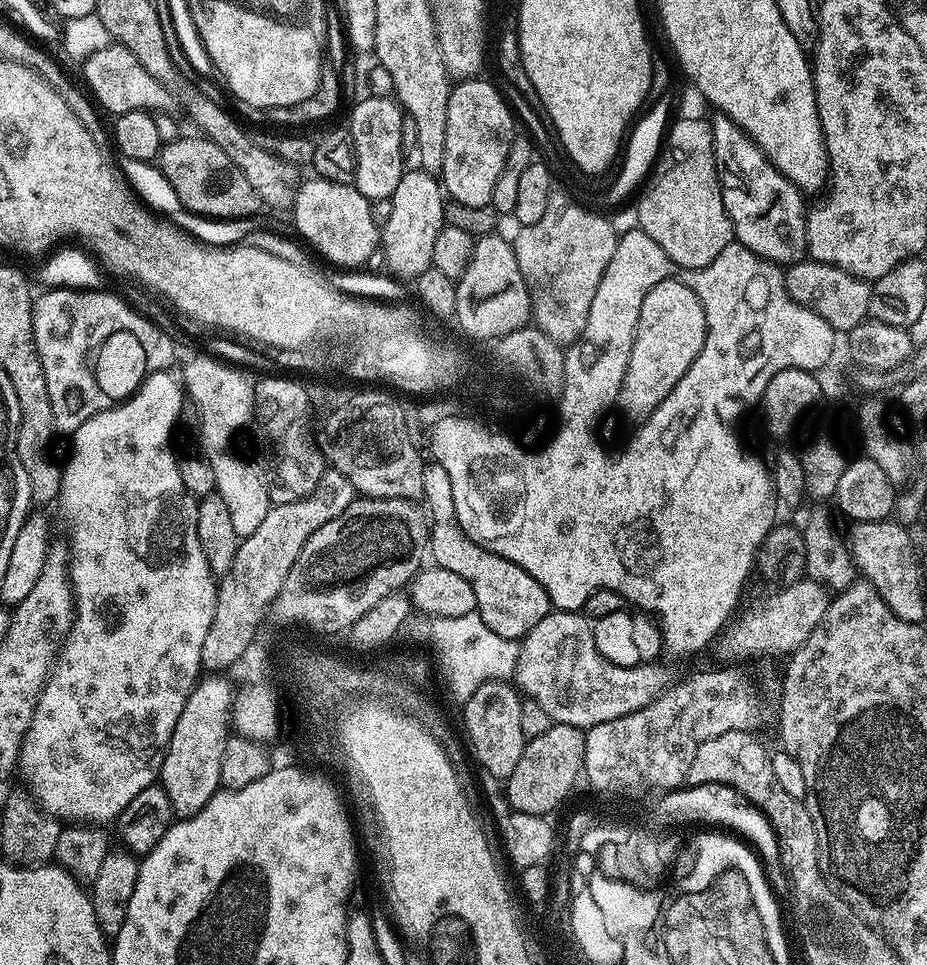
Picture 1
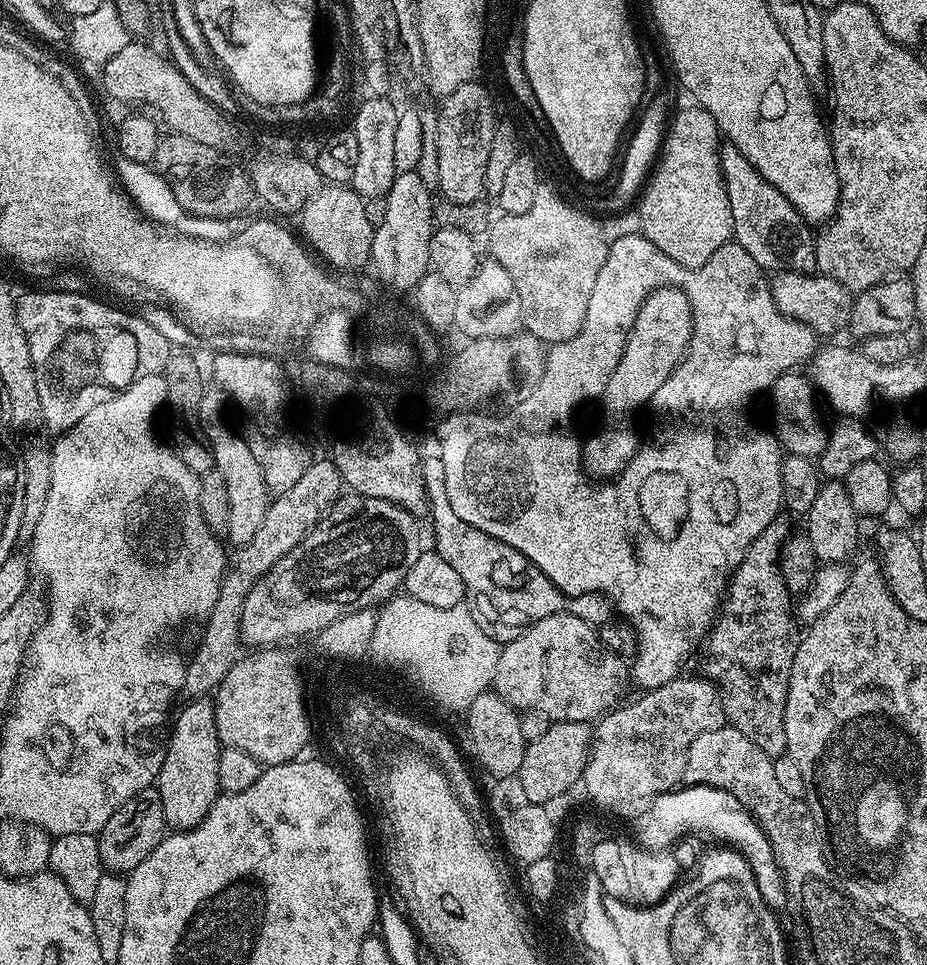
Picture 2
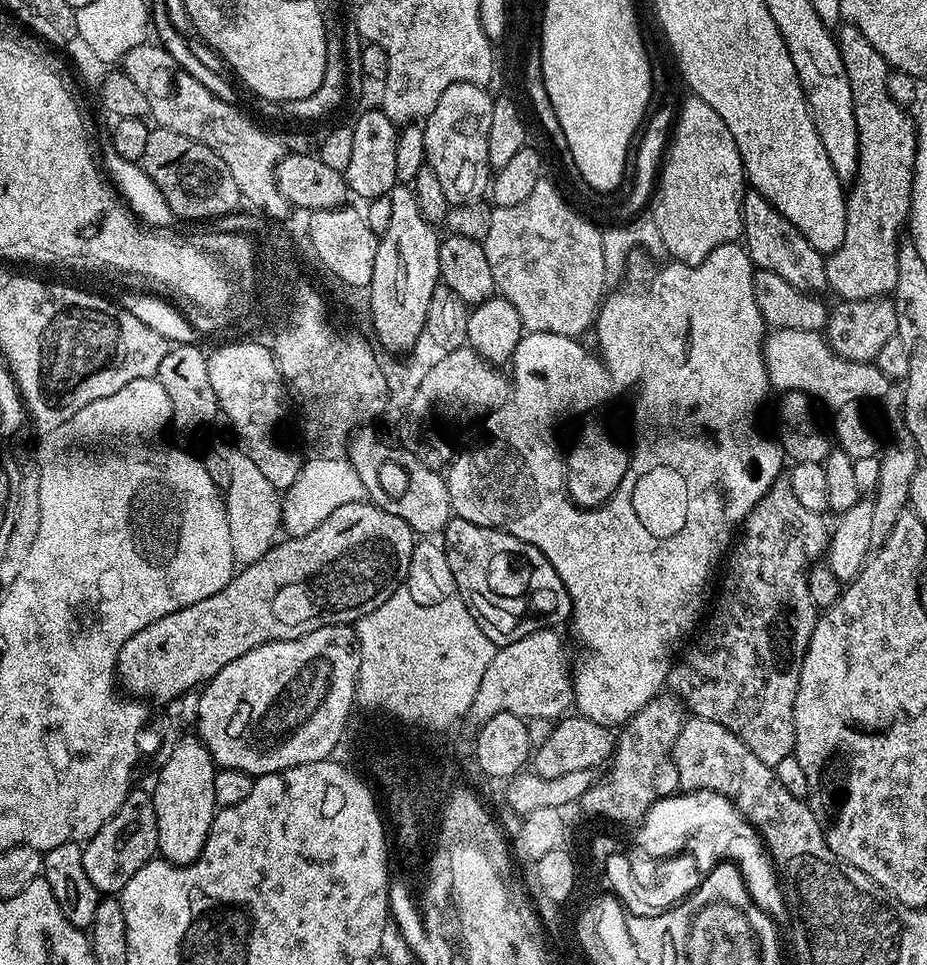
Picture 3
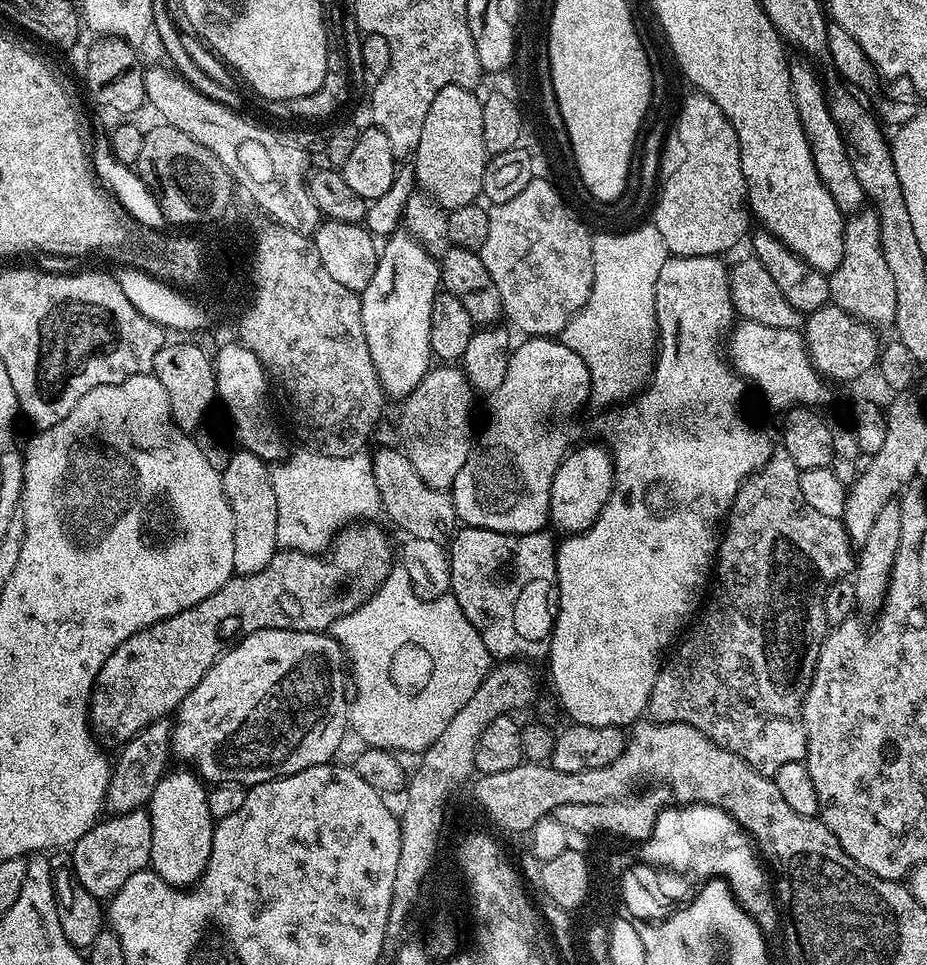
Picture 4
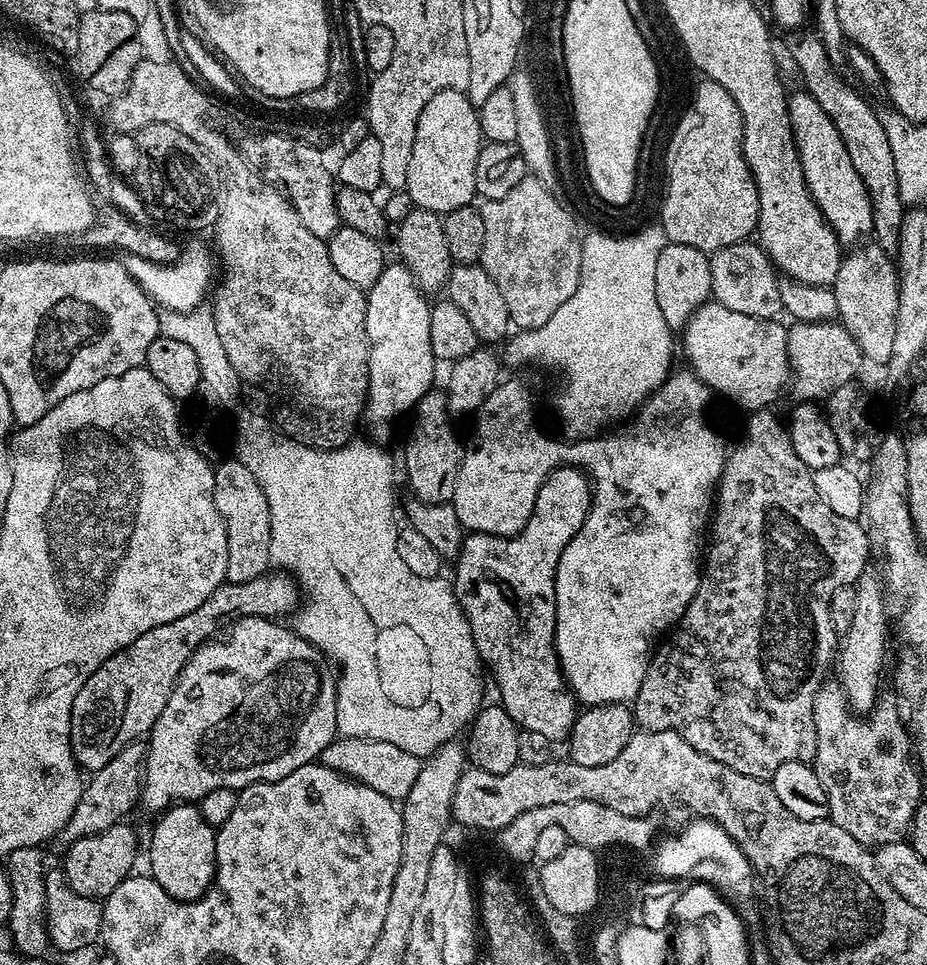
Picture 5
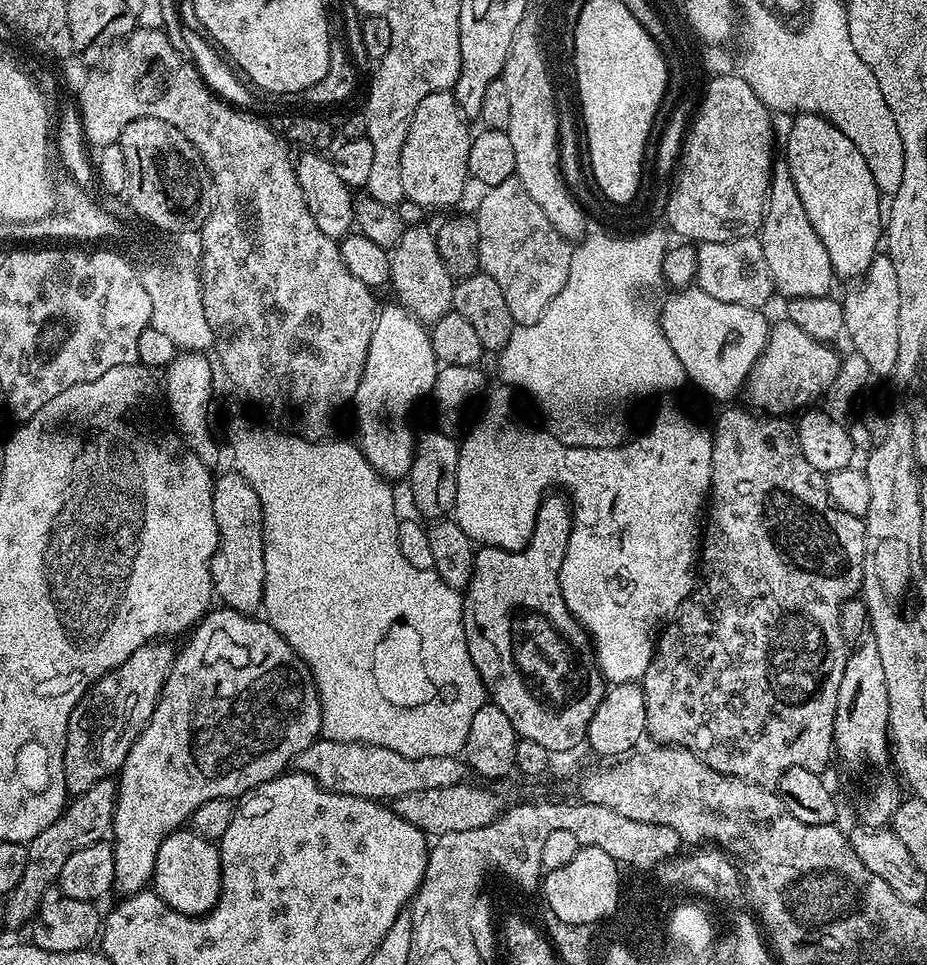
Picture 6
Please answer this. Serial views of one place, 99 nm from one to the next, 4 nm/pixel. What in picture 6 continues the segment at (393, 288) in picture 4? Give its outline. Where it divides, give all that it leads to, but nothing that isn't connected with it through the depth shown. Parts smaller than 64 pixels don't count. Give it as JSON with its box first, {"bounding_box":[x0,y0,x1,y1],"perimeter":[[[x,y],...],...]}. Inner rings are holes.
{"bounding_box":[354,302,437,481],"perimeter":[[[395,302],[381,307],[376,314],[374,334],[370,338],[370,350],[366,358],[366,366],[362,378],[358,382],[358,390],[354,397],[356,404],[356,437],[355,443],[360,449],[369,467],[376,475],[385,481],[403,481],[412,470],[412,461],[416,454],[417,441],[412,440],[412,428],[408,425],[408,419],[412,416],[412,403],[420,395],[431,389],[432,381],[435,380],[437,369],[434,365],[432,354],[432,338],[429,329],[405,309]]]}

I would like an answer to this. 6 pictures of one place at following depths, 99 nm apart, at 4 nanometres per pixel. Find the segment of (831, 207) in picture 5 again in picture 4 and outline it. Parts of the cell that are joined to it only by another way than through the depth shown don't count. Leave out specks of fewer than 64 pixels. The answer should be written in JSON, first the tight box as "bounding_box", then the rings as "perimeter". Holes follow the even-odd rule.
{"bounding_box":[788,63,866,214],"perimeter":[[[789,63],[788,73],[792,79],[794,106],[798,110],[802,130],[806,134],[808,143],[812,146],[814,166],[826,186],[826,190],[830,190],[830,198],[834,198],[834,202],[845,214],[855,214],[861,211],[865,207],[866,197],[854,174],[854,166],[850,166],[848,147],[844,144],[844,139],[834,118],[830,116],[825,89],[823,87],[820,89],[820,80],[812,73],[812,68],[808,64]]]}

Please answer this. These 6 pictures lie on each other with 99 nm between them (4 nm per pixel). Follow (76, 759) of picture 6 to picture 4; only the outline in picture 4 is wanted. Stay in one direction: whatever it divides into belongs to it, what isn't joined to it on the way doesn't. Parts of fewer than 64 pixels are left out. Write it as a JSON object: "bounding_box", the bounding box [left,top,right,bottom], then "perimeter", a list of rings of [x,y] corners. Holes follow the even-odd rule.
{"bounding_box":[90,531,390,742],"perimeter":[[[348,531],[339,533],[331,549],[332,556],[278,550],[264,569],[248,575],[233,575],[232,579],[226,582],[226,586],[214,590],[210,598],[170,618],[159,620],[157,624],[152,624],[140,632],[135,632],[130,638],[126,638],[126,642],[122,642],[122,646],[118,646],[118,650],[114,650],[110,658],[106,658],[92,686],[90,727],[93,733],[101,741],[127,742],[143,731],[148,724],[164,717],[171,717],[186,698],[186,694],[190,694],[190,690],[198,686],[198,682],[202,682],[206,670],[210,670],[213,662],[220,657],[221,652],[225,651],[226,643],[224,644],[223,638],[220,637],[220,631],[235,620],[240,620],[239,631],[244,634],[267,628],[291,632],[324,632],[331,629],[337,618],[353,612],[388,577],[390,563],[388,564],[387,560],[387,550],[371,544],[366,533]]]}

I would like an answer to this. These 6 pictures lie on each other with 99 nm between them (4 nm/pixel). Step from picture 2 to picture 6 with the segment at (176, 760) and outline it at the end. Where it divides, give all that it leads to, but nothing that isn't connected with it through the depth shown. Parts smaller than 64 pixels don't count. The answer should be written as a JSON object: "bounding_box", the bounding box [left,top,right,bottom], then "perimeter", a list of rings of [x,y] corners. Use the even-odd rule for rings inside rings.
{"bounding_box":[154,830,220,916],"perimeter":[[[177,830],[169,834],[158,850],[154,891],[168,907],[187,916],[202,916],[211,912],[220,896],[219,847],[191,830]]]}

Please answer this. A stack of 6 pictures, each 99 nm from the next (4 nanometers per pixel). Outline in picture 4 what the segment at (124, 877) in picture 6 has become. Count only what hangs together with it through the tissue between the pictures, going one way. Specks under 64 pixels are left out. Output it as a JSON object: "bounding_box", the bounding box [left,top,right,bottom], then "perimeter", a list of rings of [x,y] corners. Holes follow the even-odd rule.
{"bounding_box":[171,628,350,786],"perimeter":[[[267,628],[257,630],[239,637],[241,640],[236,645],[221,652],[206,670],[202,682],[186,694],[186,698],[180,703],[180,707],[174,713],[174,723],[171,735],[171,755],[190,764],[196,775],[209,785],[221,784],[222,782],[238,782],[245,786],[261,784],[267,780],[277,780],[280,776],[289,776],[295,772],[306,770],[310,766],[329,763],[332,756],[340,748],[344,740],[344,731],[350,728],[350,696],[344,693],[344,676],[346,680],[346,653],[335,638],[324,632],[291,632],[290,630],[278,630]]]}

